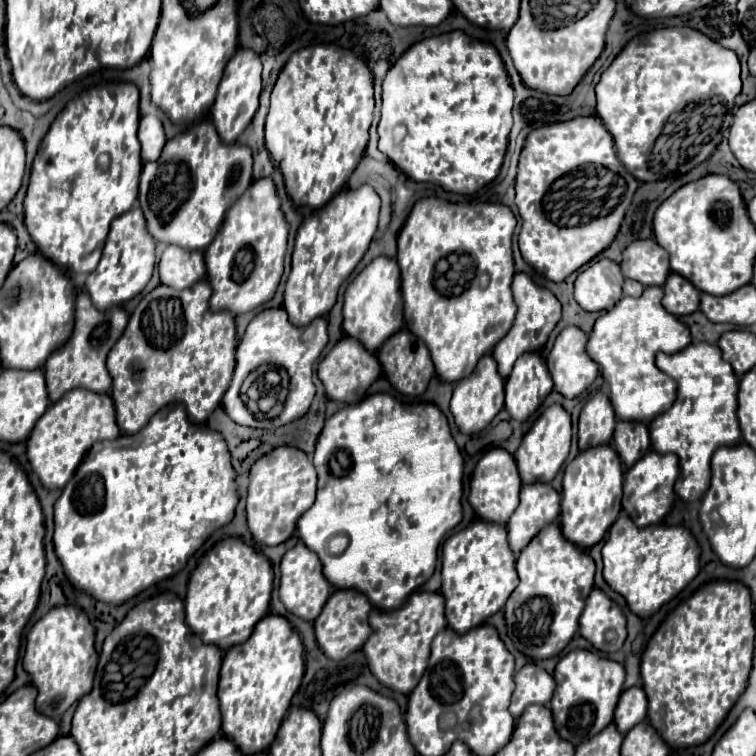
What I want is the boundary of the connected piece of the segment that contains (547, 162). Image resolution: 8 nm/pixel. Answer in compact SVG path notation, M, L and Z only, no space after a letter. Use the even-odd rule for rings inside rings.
M598 116L574 118L532 130L526 138L526 146L522 148L516 176L516 206L522 216L522 230L518 236L522 258L548 280L562 282L612 244L638 186L640 182L636 182L636 178L632 178L618 160L612 134L604 130Z

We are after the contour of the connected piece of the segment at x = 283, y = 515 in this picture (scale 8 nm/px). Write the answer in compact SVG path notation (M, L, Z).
M280 446L272 452L264 454L250 470L250 486L248 486L248 528L258 544L278 546L288 540L294 530L298 518L314 504L316 496L316 470L312 460L298 448Z

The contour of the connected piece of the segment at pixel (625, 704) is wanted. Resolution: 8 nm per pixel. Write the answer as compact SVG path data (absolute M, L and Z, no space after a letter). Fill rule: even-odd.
M632 686L620 696L620 702L614 714L614 724L622 734L626 734L646 718L646 712L648 712L646 692L640 686Z

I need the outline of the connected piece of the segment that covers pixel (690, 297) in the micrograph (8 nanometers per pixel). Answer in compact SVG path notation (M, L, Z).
M670 274L664 284L664 308L674 316L686 316L698 310L700 290L696 290L684 276Z

